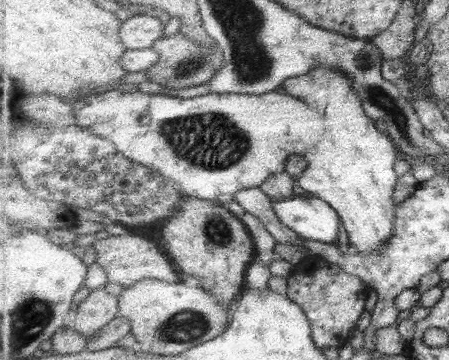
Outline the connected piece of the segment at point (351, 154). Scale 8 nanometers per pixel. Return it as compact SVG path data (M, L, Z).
M313 68L305 76L285 80L283 92L317 105L323 113L325 132L321 142L305 152L309 162L298 183L307 195L325 200L342 219L352 251L370 256L388 246L395 233L396 211L395 186L397 172L395 162L399 158L393 140L385 132L379 132L375 120L365 112L364 104L357 94L349 76L335 68Z

